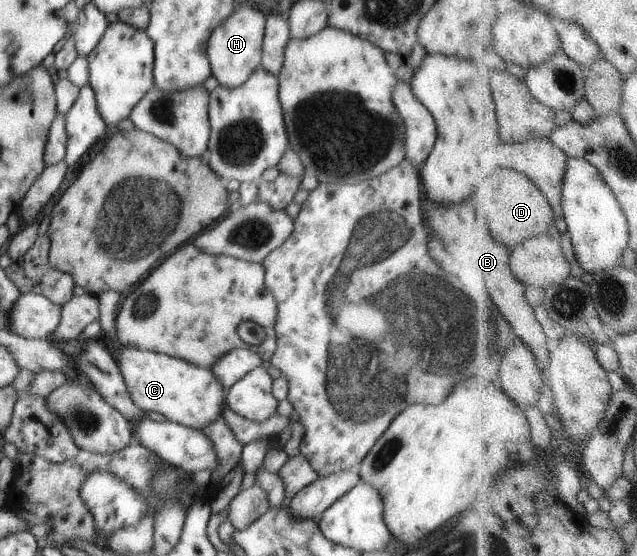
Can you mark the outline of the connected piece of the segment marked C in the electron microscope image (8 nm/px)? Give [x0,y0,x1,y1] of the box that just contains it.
[113,346,226,431]

